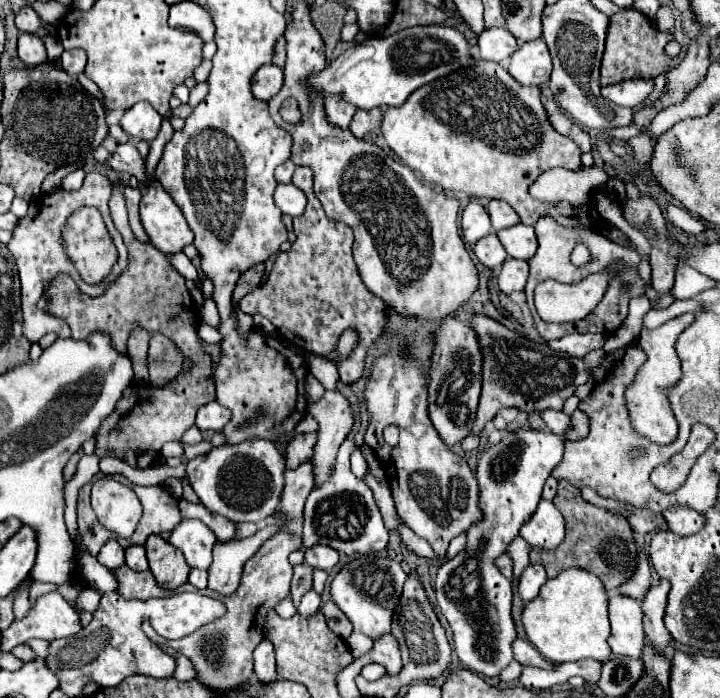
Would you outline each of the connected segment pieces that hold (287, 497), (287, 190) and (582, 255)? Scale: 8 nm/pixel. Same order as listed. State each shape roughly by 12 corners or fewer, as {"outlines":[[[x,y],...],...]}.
{"outlines":[[[312,462],[286,470],[280,508],[294,522],[314,486]],[[278,184],[276,206],[290,216],[306,210],[306,194],[294,184]],[[584,244],[575,246],[571,254],[574,266],[590,262],[590,252]]]}

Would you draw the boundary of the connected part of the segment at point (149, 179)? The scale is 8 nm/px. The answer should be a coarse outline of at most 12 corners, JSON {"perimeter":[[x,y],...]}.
{"perimeter":[[130,142],[118,144],[108,160],[116,172],[136,176],[152,184],[146,162]]}

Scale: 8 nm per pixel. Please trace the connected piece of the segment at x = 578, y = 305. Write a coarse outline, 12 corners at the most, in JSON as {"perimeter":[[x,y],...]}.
{"perimeter":[[624,264],[580,284],[544,280],[536,310],[544,322],[577,321],[601,301]]}

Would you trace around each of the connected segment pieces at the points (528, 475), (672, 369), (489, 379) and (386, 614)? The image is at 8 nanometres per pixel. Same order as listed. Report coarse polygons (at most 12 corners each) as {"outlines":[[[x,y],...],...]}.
{"outlines":[[[550,430],[482,452],[484,518],[436,574],[458,658],[512,662],[512,586],[494,558],[564,456]],[[684,313],[642,328],[648,360],[626,400],[634,428],[658,444],[678,436],[664,390],[682,376],[675,343]],[[474,314],[482,394],[472,434],[502,408],[562,410],[600,366]],[[396,560],[346,564],[330,594],[354,632],[392,630],[408,574]]]}

